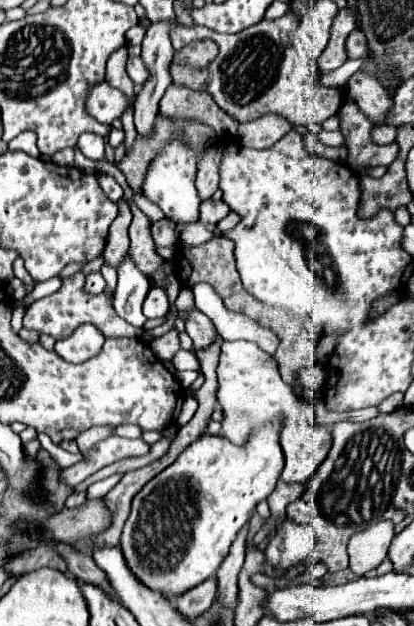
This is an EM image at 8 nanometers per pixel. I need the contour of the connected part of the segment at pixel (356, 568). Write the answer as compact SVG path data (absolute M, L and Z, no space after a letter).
M381 521L371 525L349 539L349 569L355 575L365 575L371 569L377 569L387 557L387 549L395 535L395 525L391 521Z

